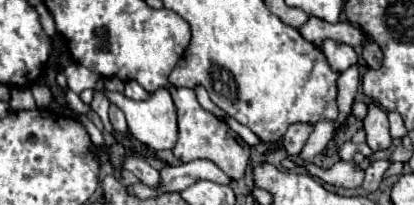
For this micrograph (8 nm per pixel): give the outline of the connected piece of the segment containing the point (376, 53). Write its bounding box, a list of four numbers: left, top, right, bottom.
[362,43,382,69]

